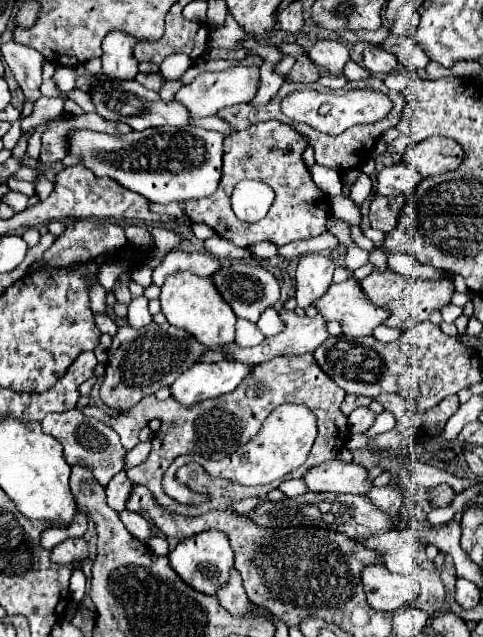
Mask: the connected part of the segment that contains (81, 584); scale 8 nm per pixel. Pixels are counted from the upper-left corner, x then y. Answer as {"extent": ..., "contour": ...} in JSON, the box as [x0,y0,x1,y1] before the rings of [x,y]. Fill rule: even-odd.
{"extent":[69,568,86,604],"contour":[[[74,568],[70,577],[69,590],[71,593],[75,593],[78,591],[78,595],[70,595],[72,601],[77,604],[80,604],[83,601],[83,597],[85,595],[86,590],[85,581],[86,577],[83,572],[80,569]]]}

